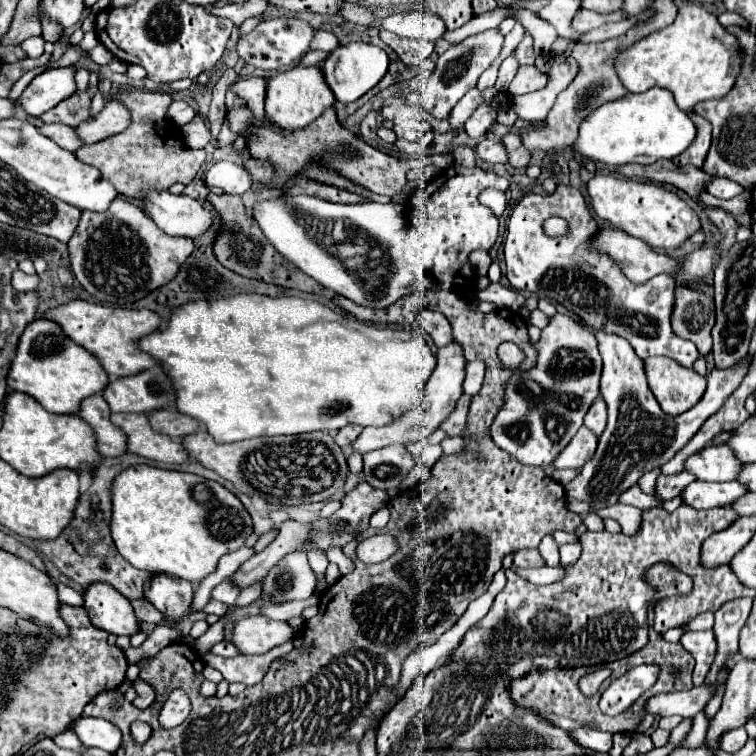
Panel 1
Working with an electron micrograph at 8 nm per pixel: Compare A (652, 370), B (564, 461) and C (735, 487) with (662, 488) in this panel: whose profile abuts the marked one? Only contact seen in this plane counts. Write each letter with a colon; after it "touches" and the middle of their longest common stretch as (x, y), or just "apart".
A: apart
B: apart
C: touches (686, 487)

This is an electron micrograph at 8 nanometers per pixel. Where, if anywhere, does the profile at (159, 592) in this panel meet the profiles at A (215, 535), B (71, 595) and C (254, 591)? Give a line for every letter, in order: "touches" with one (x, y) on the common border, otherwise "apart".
A: touches (174, 578)
B: apart
C: apart

